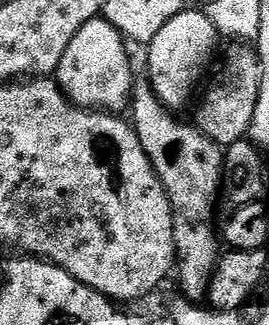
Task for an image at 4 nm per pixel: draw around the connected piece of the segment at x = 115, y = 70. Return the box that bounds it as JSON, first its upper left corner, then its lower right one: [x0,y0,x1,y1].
[55,19,135,111]

